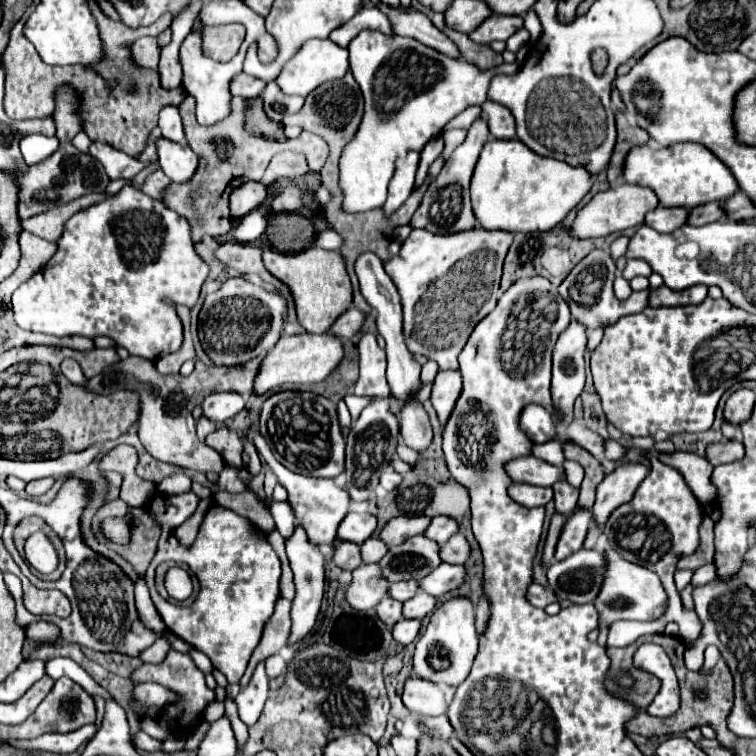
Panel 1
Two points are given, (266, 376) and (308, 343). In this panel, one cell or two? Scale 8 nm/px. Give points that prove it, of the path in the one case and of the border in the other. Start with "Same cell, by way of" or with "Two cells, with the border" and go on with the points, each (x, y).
Same cell, by way of (299, 352)

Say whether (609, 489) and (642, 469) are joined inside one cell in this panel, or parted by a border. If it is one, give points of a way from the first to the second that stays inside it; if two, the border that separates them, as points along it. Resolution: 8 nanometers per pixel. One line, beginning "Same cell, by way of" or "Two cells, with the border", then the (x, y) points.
Same cell, by way of (623, 476)

